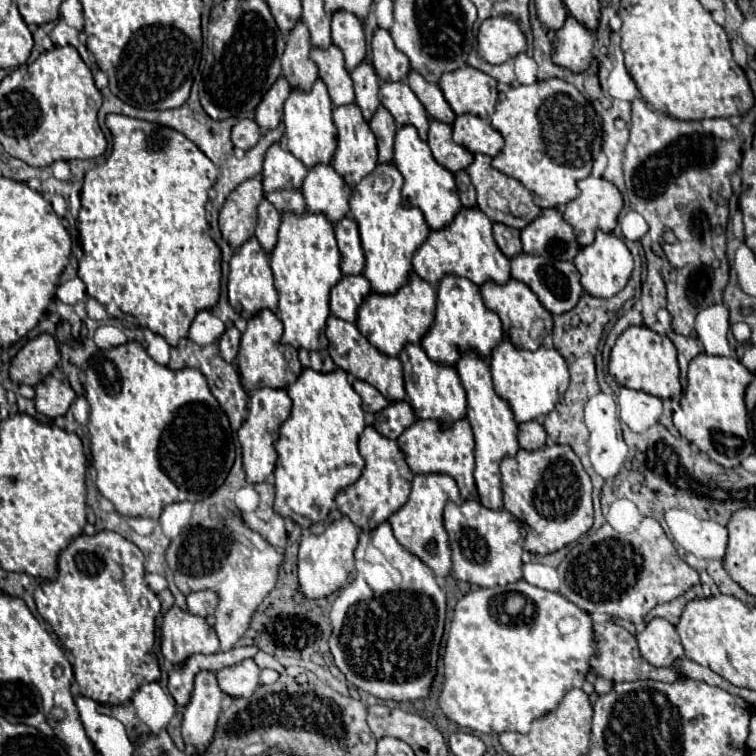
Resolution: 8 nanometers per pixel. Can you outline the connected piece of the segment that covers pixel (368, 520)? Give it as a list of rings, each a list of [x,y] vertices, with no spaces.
[[[366,425],[358,445],[360,445],[360,455],[366,461],[366,467],[352,485],[344,487],[336,495],[336,505],[340,513],[348,515],[356,527],[374,529],[378,523],[386,521],[408,499],[414,473],[410,471],[404,459],[404,451],[400,451],[398,443],[380,435],[372,425]]]

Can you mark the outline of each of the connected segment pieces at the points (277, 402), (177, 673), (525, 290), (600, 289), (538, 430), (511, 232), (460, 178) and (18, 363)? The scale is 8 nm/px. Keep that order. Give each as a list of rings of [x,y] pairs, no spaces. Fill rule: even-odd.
[[[262,387],[252,393],[250,397],[250,415],[238,429],[238,439],[242,445],[242,465],[246,471],[246,481],[250,485],[266,481],[276,465],[276,449],[274,441],[278,439],[278,427],[288,417],[292,407],[292,401],[284,389],[270,389]]]
[[[234,647],[232,651],[226,653],[216,653],[216,655],[192,655],[188,657],[184,663],[180,665],[172,665],[170,673],[170,681],[168,681],[168,691],[174,697],[174,701],[184,707],[190,699],[192,693],[192,683],[194,683],[194,675],[202,669],[210,669],[210,671],[218,671],[222,667],[230,667],[236,665],[240,661],[244,661],[246,657],[254,657],[258,651],[258,647]]]
[[[508,279],[508,281],[502,283],[502,285],[496,283],[496,281],[486,281],[486,283],[480,287],[480,291],[482,291],[482,299],[484,299],[486,307],[492,309],[492,311],[496,311],[498,317],[502,319],[504,333],[508,333],[508,337],[512,339],[512,343],[516,343],[516,345],[532,351],[532,349],[536,349],[536,347],[544,341],[546,335],[552,333],[552,313],[548,313],[548,311],[542,307],[542,303],[536,299],[536,293],[534,293],[528,285],[520,283],[518,279]],[[536,319],[542,319],[542,321],[544,321],[544,331],[542,331],[542,335],[532,337],[532,335],[530,335],[530,329],[532,329],[532,325],[534,325]]]
[[[596,231],[594,243],[580,249],[580,253],[574,257],[574,265],[580,273],[580,283],[582,283],[584,291],[594,297],[616,295],[618,291],[624,289],[624,285],[628,283],[628,279],[632,275],[632,255],[630,255],[628,247],[624,245],[624,241],[620,237],[616,237],[614,233],[604,233],[604,231]]]
[[[526,421],[520,423],[518,429],[518,443],[522,449],[538,449],[546,443],[546,431],[540,421]]]
[[[494,223],[494,239],[506,257],[514,257],[522,251],[518,229],[512,229],[512,227],[502,225],[502,223]]]
[[[460,169],[454,173],[454,179],[456,179],[456,187],[458,187],[458,195],[460,195],[462,205],[474,207],[476,205],[476,191],[474,191],[474,185],[472,185],[468,173],[464,169]]]
[[[42,333],[30,339],[10,363],[10,379],[34,387],[60,365],[60,351],[52,335]]]

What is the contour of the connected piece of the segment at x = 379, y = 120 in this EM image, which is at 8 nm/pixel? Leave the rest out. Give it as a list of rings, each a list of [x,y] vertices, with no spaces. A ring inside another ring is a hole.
[[[380,105],[376,109],[376,115],[372,115],[370,129],[374,131],[378,139],[378,161],[392,163],[392,143],[394,143],[394,133],[396,133],[396,121],[392,119],[390,111],[384,105]]]

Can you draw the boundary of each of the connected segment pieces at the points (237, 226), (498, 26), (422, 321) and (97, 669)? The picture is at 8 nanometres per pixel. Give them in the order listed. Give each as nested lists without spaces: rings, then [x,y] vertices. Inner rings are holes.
[[[246,179],[236,187],[220,209],[220,231],[232,249],[242,247],[252,235],[256,225],[256,207],[262,201],[262,183]]]
[[[506,15],[490,17],[478,31],[478,53],[488,63],[504,63],[510,57],[526,51],[526,37],[520,25]]]
[[[410,273],[408,283],[402,285],[392,295],[372,291],[358,311],[356,327],[376,349],[380,349],[390,357],[396,357],[406,343],[418,343],[424,337],[424,333],[434,321],[434,307],[436,307],[436,289],[432,289],[430,283],[420,279],[416,273]]]
[[[114,531],[80,535],[60,551],[58,577],[36,589],[36,609],[70,653],[78,691],[102,705],[124,705],[138,687],[160,679],[154,655],[160,601],[144,581],[142,561],[142,551]]]

